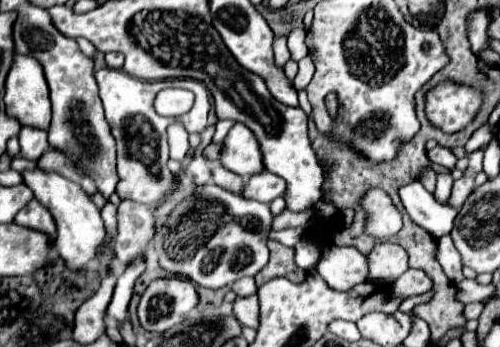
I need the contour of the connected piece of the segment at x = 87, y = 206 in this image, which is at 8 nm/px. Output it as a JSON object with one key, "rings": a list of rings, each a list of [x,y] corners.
{"rings":[[[36,167],[34,171],[24,171],[22,179],[32,189],[34,197],[52,213],[52,217],[56,221],[58,237],[54,241],[54,247],[56,247],[60,259],[64,261],[64,265],[70,271],[82,271],[92,259],[96,259],[98,247],[106,235],[98,207],[76,183],[60,177],[58,173],[44,173]]]}

